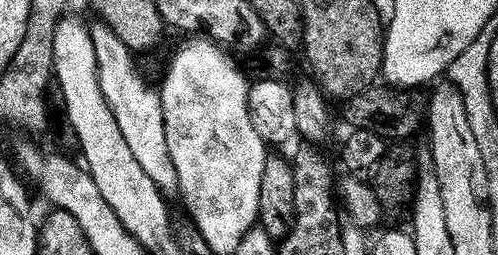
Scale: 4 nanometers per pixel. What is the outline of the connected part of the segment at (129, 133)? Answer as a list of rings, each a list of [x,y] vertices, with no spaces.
[[[101,21],[95,22],[90,27],[90,36],[96,53],[100,93],[104,93],[104,101],[116,125],[120,125],[120,133],[128,149],[132,149],[132,157],[136,157],[140,169],[144,169],[145,175],[152,179],[159,191],[177,192],[178,178],[171,158],[167,155],[167,139],[164,137],[161,94],[146,84],[145,77],[138,72],[138,67],[134,64],[135,52],[129,51],[124,41],[120,41],[120,37],[116,37],[112,29],[108,29],[108,25]]]

